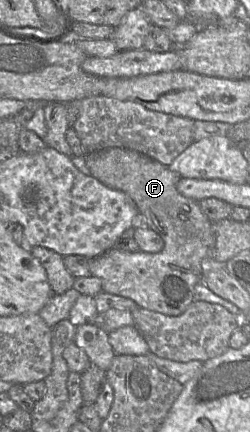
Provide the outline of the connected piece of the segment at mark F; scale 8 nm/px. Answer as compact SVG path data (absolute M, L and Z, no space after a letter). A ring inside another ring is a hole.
M111 147L90 152L85 155L86 164L93 177L109 188L124 192L142 214L147 226L155 231L164 241L160 252L148 253L127 252L117 246L108 252L91 259L89 269L92 276L102 281L102 292L124 296L133 300L139 307L160 312L170 316L178 316L194 302L194 287L202 281L203 267L215 242L213 223L202 212L199 203L180 194L176 188L181 176L169 166L134 150Z

